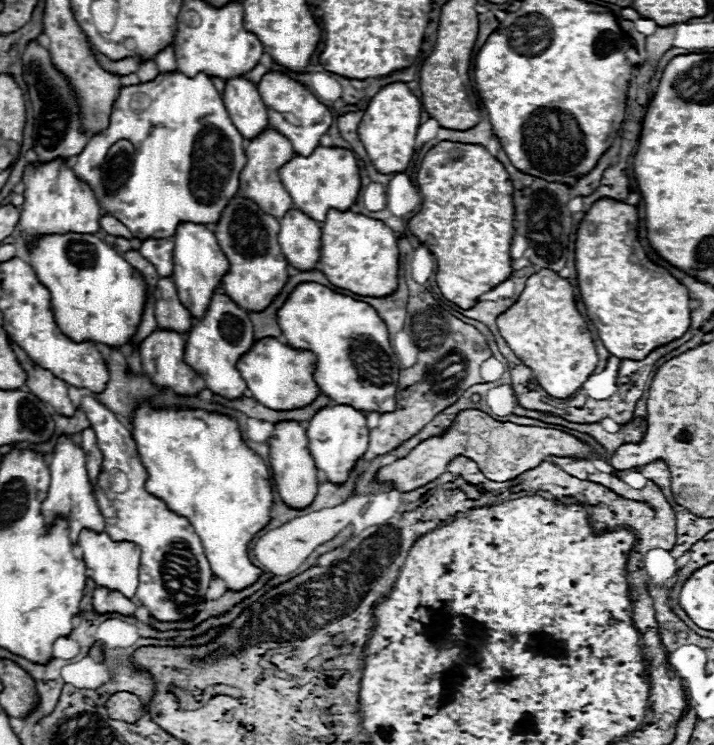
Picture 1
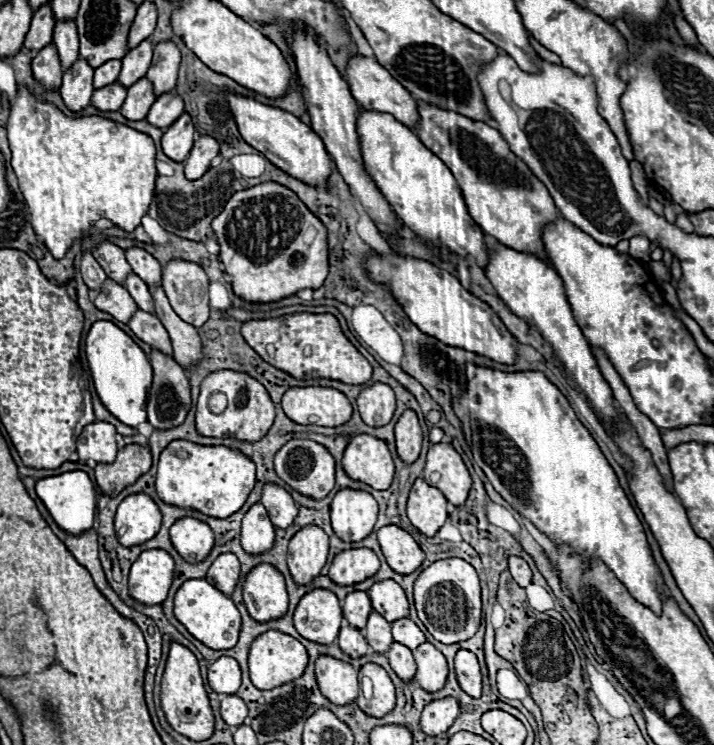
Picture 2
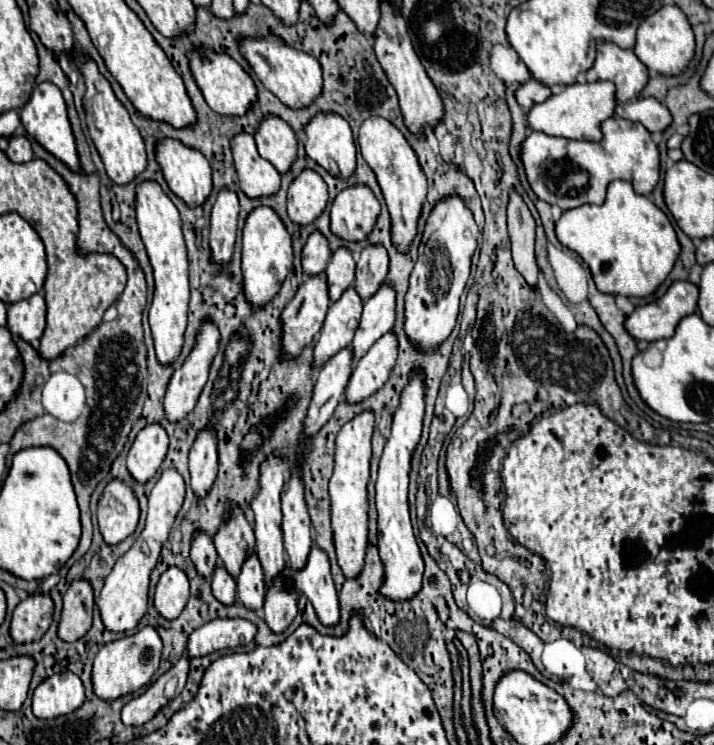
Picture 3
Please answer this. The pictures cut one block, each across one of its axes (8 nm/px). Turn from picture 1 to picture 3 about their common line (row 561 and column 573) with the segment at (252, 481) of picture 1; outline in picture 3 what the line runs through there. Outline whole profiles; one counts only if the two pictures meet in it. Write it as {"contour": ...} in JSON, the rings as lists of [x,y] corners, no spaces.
{"contour":[[[614,180],[608,186],[604,204],[564,210],[556,222],[556,236],[566,248],[582,256],[592,270],[596,288],[606,294],[650,296],[664,282],[680,254],[680,244],[668,216],[652,200],[636,194],[624,180]]]}

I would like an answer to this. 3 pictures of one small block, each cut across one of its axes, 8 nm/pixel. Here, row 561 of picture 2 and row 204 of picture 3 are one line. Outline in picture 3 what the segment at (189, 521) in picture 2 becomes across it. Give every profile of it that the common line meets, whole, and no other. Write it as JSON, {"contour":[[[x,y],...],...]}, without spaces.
{"contour":[[[162,140],[156,146],[156,160],[168,182],[168,188],[184,204],[204,204],[212,192],[212,170],[208,160],[178,140]]]}

